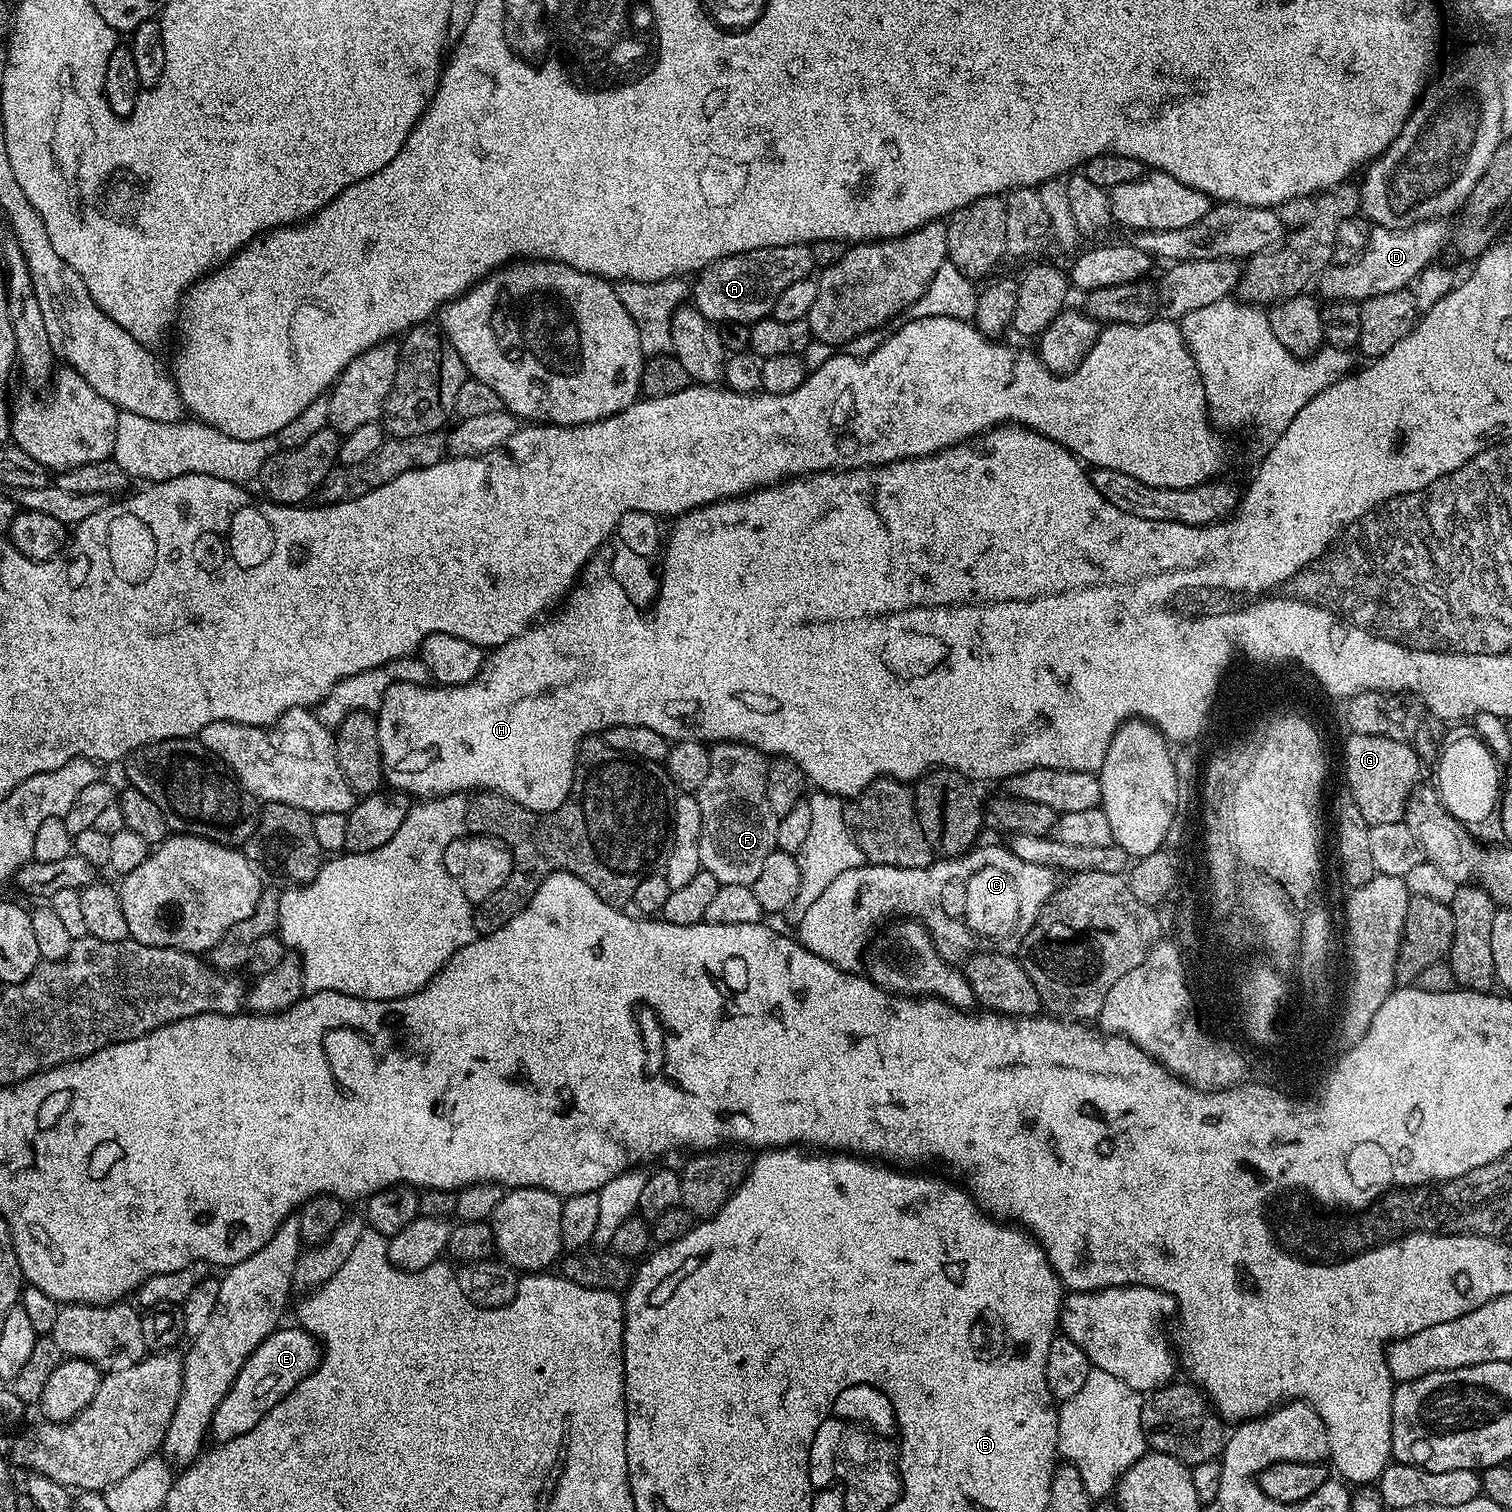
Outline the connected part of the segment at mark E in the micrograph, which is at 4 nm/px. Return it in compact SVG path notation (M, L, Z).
M281 1326L275 1332L270 1333L256 1347L254 1354L246 1358L226 1398L218 1402L218 1410L214 1410L212 1419L211 1435L217 1436L215 1439L223 1442L254 1430L254 1426L258 1426L264 1413L270 1411L279 1400L286 1398L286 1394L290 1394L290 1390L294 1390L294 1386L302 1382L302 1378L309 1376L319 1366L321 1355L322 1348L317 1337L310 1332L305 1332L299 1326L293 1326L293 1328Z

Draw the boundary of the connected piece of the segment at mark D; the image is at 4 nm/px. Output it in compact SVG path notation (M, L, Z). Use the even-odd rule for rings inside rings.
M1441 218L1438 220L1427 220L1421 224L1415 224L1409 228L1399 228L1398 230L1390 230L1389 228L1373 227L1368 235L1368 245L1364 252L1361 253L1356 260L1349 264L1339 264L1329 267L1327 271L1319 277L1318 285L1320 284L1319 295L1325 301L1331 302L1333 300L1354 300L1362 301L1374 298L1378 294L1390 294L1390 290L1398 290L1399 288L1408 288L1409 285L1415 281L1420 272L1429 267L1433 263L1432 260L1444 248L1444 243L1449 243L1450 228L1448 232L1447 219Z

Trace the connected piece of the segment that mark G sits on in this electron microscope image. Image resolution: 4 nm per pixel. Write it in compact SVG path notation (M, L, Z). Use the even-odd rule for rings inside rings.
M1351 733L1344 744L1344 776L1352 791L1351 803L1362 810L1369 826L1382 822L1401 822L1410 794L1421 783L1422 763L1411 743L1374 734Z

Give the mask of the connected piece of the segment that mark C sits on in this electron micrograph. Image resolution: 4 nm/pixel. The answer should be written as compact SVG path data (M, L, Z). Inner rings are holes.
M988 844L985 848L977 846L963 856L937 859L925 868L895 868L865 862L861 868L838 874L838 878L834 878L834 882L830 882L830 886L826 886L826 890L822 890L818 898L814 898L810 910L806 910L806 914L802 914L800 919L798 939L813 954L826 958L836 968L852 970L860 960L864 935L879 920L887 921L892 917L911 918L919 920L928 929L932 941L941 953L958 951L964 932L969 932L976 940L988 940L989 949L1012 954L1021 947L1024 933L1032 929L1044 905L1056 893L1056 878L1057 873L1051 868L1024 862L1021 858L1016 858L1007 846L999 848L996 844Z

